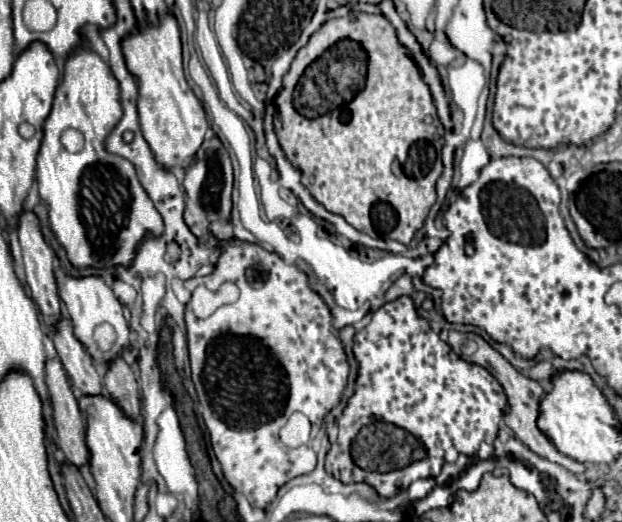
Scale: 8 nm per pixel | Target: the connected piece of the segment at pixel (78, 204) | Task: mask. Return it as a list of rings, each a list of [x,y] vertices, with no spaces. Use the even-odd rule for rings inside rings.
[[[80,30],[80,36],[80,46],[64,60],[64,78],[44,124],[44,140],[36,166],[38,192],[40,200],[48,206],[50,226],[58,242],[66,248],[72,266],[128,266],[144,236],[148,232],[152,236],[162,232],[162,216],[138,182],[134,166],[104,150],[106,136],[122,116],[118,84],[114,84],[106,62],[90,48],[84,30]],[[68,128],[84,134],[84,148],[76,154],[66,152],[60,142],[62,132]]]

